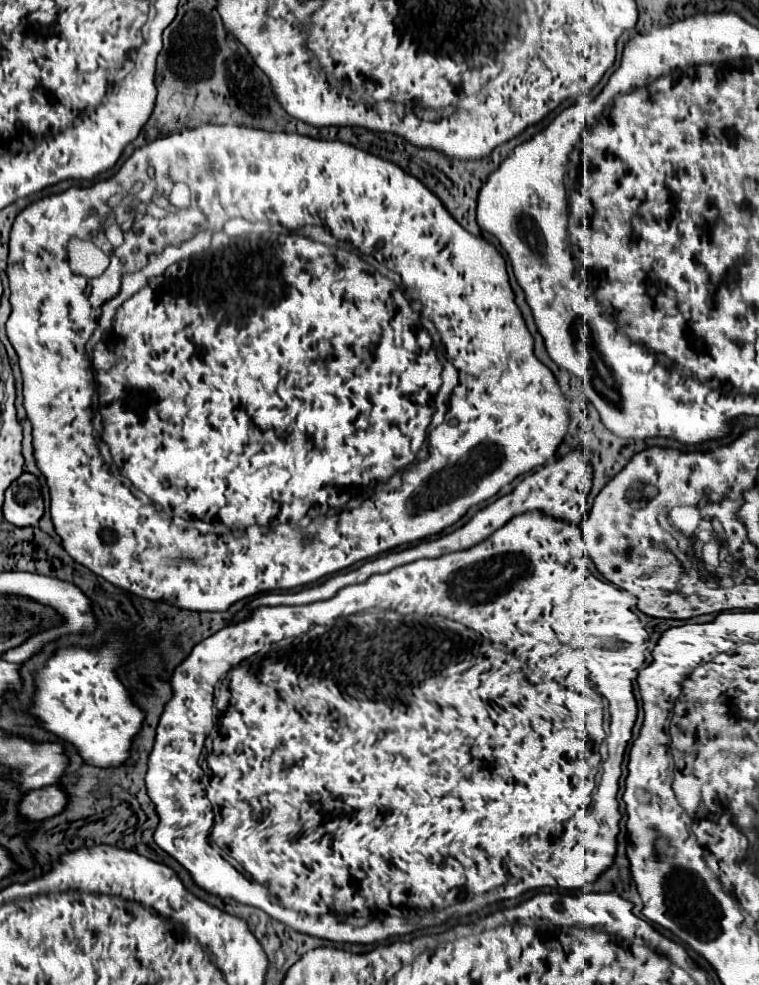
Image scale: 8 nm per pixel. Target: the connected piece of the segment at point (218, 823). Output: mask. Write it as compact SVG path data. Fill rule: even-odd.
M531 511L531 513L527 513L527 515L517 515L517 517L515 517L515 519L511 519L511 521L509 521L509 523L505 523L505 525L503 525L503 527L501 527L501 529L499 529L499 531L495 531L495 533L493 533L493 535L491 535L491 537L489 537L489 539L485 539L485 541L483 541L483 543L479 543L479 545L475 545L475 547L471 547L471 549L465 549L465 551L457 551L457 553L447 553L447 555L443 555L443 557L437 557L437 559L419 559L419 561L413 561L413 563L411 563L411 565L401 565L401 567L397 567L397 569L393 569L393 571L389 571L389 573L383 573L383 575L371 575L371 577L369 577L369 579L367 579L367 581L365 581L365 583L359 583L359 585L351 585L351 587L345 587L345 589L341 589L341 591L339 591L339 593L337 593L337 595L335 595L335 597L333 597L333 599L327 599L327 601L315 601L315 603L309 603L309 605L295 605L295 607L287 607L287 605L277 605L277 607L257 607L257 609L253 609L253 611L251 611L251 613L249 613L249 615L247 615L247 617L245 617L245 619L243 619L243 621L239 621L239 623L233 623L233 625L227 625L227 627L223 627L223 629L221 629L221 631L217 631L217 633L215 633L215 635L211 635L211 637L207 637L207 639L203 639L203 641L201 641L201 643L199 643L199 645L197 645L197 647L195 647L195 649L193 649L193 651L191 651L191 655L189 655L189 657L187 657L187 659L185 659L185 661L183 661L183 663L181 663L181 665L179 665L179 667L177 667L177 669L175 669L175 671L173 671L173 677L171 677L171 687L173 687L173 699L171 699L171 701L169 701L169 703L167 703L167 705L165 705L165 711L163 711L163 715L161 715L161 721L159 721L159 727L157 727L157 731L159 731L159 733L157 733L157 737L155 737L155 745L153 745L153 751L151 751L151 755L149 755L149 771L147 771L147 777L145 777L145 781L147 781L147 793L149 793L149 795L151 795L151 801L153 801L153 803L155 803L155 809L157 809L157 815L159 815L159 825L157 825L157 829L155 829L155 835L153 835L153 839L155 839L155 841L157 841L157 845L159 845L159 847L161 847L161 849L163 849L163 851L167 851L167 853L169 853L169 855L171 855L171 857L175 857L175 859L177 859L177 861L179 861L179 863L181 863L181 865L183 865L183 867L185 867L185 869L187 869L187 871L189 871L189 873L191 873L191 877L193 877L193 881L195 881L195 883L197 883L197 885L199 885L199 887L203 887L203 889L205 889L205 891L209 891L209 893L213 893L213 895L219 895L219 897L231 897L231 899L235 899L235 901L239 901L239 903L245 903L245 905L251 905L251 907L257 907L257 909L263 909L263 911L265 911L265 913L267 913L267 915L271 915L271 917L273 917L273 919L277 919L277 921L281 921L281 923L285 923L285 925L289 925L289 927L291 927L291 929L295 929L295 931L301 931L301 933L307 933L307 935L315 935L315 937L321 937L321 939L329 939L329 941L345 941L345 943L377 943L377 941L383 941L383 939L387 939L387 937L389 937L389 935L403 935L403 933L409 933L409 931L415 931L415 929L419 929L419 927L425 927L425 925L437 925L437 923L444 923L444 922L446 922L446 921L448 921L448 920L449 920L449 919L459 919L459 918L461 918L461 917L463 917L463 916L467 916L467 915L470 915L470 914L472 914L472 913L475 913L475 912L477 912L477 911L478 911L478 910L480 910L480 909L482 909L482 908L483 908L483 895L484 895L484 897L485 897L485 898L486 898L486 899L487 899L487 900L488 900L488 903L489 903L489 904L493 904L493 903L498 903L498 902L501 902L501 901L503 901L503 900L505 900L505 899L511 899L511 898L516 898L516 897L518 897L518 896L519 896L519 895L521 895L521 893L523 893L523 891L529 891L529 889L539 889L539 887L553 887L553 889L557 889L557 887L563 887L563 889L581 889L581 887L583 887L583 885L585 885L585 883L587 883L587 881L595 881L595 879L597 879L597 875L599 875L599 873L603 873L603 871L605 871L605 869L607 869L607 867L609 867L609 865L611 865L611 863L613 863L613 857L615 857L615 847L617 847L617 839L615 839L615 837L617 837L617 833L619 833L619 819L621 819L621 813L619 813L619 803L617 803L617 791L619 791L619 777L621 777L621 761L623 761L623 753L625 753L625 747L627 747L627 743L629 743L629 739L631 739L631 729L633 729L633 723L635 723L635 717L637 717L637 701L635 701L635 697L633 697L633 679L635 679L635 677L637 677L637 673L639 673L639 669L641 669L641 665L643 665L643 661L645 661L645 653L647 653L647 651L651 651L651 643L649 643L649 635L647 635L647 631L645 631L645 629L643 629L643 625L641 625L641 621L639 621L639 617L637 617L637 615L635 615L635 611L633 611L633 609L635 609L635 601L637 601L637 599L635 599L635 597L633 597L633 595L629 595L629 593L627 593L627 591L621 591L621 589L617 589L617 587L613 587L613 585L611 585L611 583L605 583L605 581L601 581L601 579L597 579L597 577L595 577L595 575L593 575L593 571L591 571L591 567L589 567L589 555L587 555L587 549L585 549L585 543L583 543L583 537L581 537L581 527L579 527L579 525L577 525L577 523L559 523L559 521L557 521L557 519L547 519L547 515L539 515L539 511ZM487 561L491 561L491 569L487 569L487 571L489 571L489 573L487 573L487 571L485 571L485 573L481 573L481 571L483 571L483 569L481 569L481 567L479 567L479 565L481 565L481 563L487 563ZM217 681L219 681L219 691L215 691L215 689L213 689L213 685L215 685L215 683L217 683ZM213 691L215 691L215 701L217 701L217 709L215 709L215 723L213 723ZM203 739L205 739L205 753L203 753L203 759L201 759L201 767L203 767L203 769L201 769L201 767L199 767L199 755L201 755L201 751L203 751ZM211 805L213 805L213 811L215 811L215 831L213 831L213 839L215 839L215 843L217 843L217 845L219 845L219 847L221 847L221 849L225 849L225 851L227 851L227 853L229 853L229 855L231 855L231 857L235 857L235 859L237 859L237 861L239 861L239 863L241 863L241 865L243 865L243 867L245 867L245 869L247 869L247 871L249 871L249 873L251 873L251 877L253 877L253 879L255 879L255 881L257 881L257 883L253 883L253 881L249 881L249 879L247 879L247 877L245 877L245 875L243 875L243 873L241 873L241 871L235 871L235 867L231 867L231 863L229 863L229 861L227 861L227 859L223 859L223 855L221 855L221 851L217 851L217 849L215 849L215 847L211 847L211 841L209 841L209 835L211 835L211 829L212 829L212 827L213 827L213 811L211 811ZM551 845L559 845L559 847L567 847L567 851L547 851L547 847L551 847ZM349 915L359 915L359 917L367 917L367 923L363 923L363 927L353 927L353 925L349 925L349 923L343 923L343 921L341 921L341 919L347 919L347 917L349 917Z

